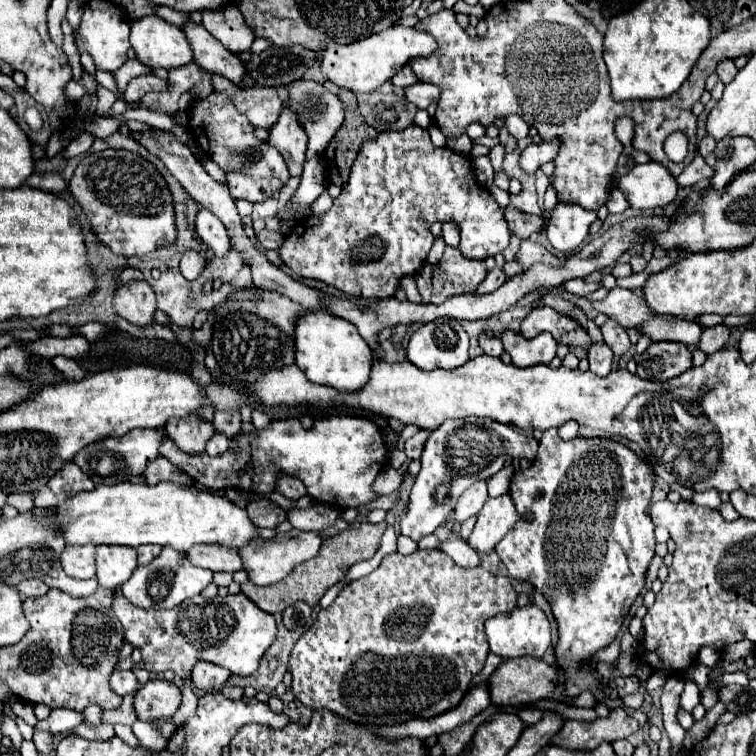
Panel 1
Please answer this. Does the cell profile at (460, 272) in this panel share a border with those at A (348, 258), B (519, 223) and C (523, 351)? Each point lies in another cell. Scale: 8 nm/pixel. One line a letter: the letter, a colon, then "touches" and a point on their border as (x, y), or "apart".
A: touches (471, 258)
B: apart
C: apart

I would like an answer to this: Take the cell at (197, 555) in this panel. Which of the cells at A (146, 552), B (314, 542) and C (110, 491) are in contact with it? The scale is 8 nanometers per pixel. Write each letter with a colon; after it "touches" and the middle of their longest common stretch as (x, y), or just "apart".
A: apart
B: touches (240, 559)
C: touches (212, 543)

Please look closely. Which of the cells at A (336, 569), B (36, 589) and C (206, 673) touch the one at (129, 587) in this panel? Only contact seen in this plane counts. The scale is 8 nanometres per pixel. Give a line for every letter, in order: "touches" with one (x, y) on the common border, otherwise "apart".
A: apart
B: apart
C: apart

